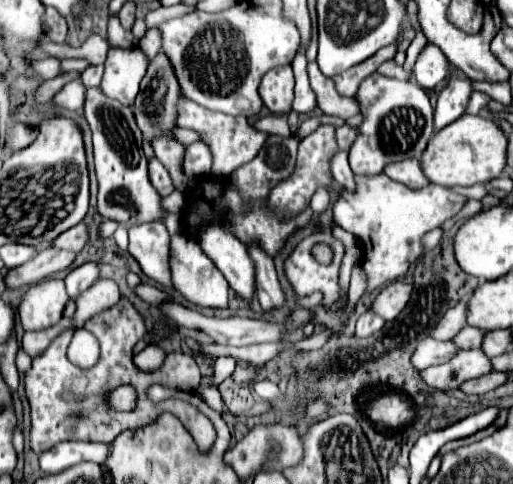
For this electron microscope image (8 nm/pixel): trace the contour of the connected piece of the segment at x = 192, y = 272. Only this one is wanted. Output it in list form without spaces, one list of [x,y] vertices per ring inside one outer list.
[[[186,234],[170,236],[170,274],[174,288],[198,306],[226,308],[228,306],[228,282],[214,262],[200,250],[198,240]]]

